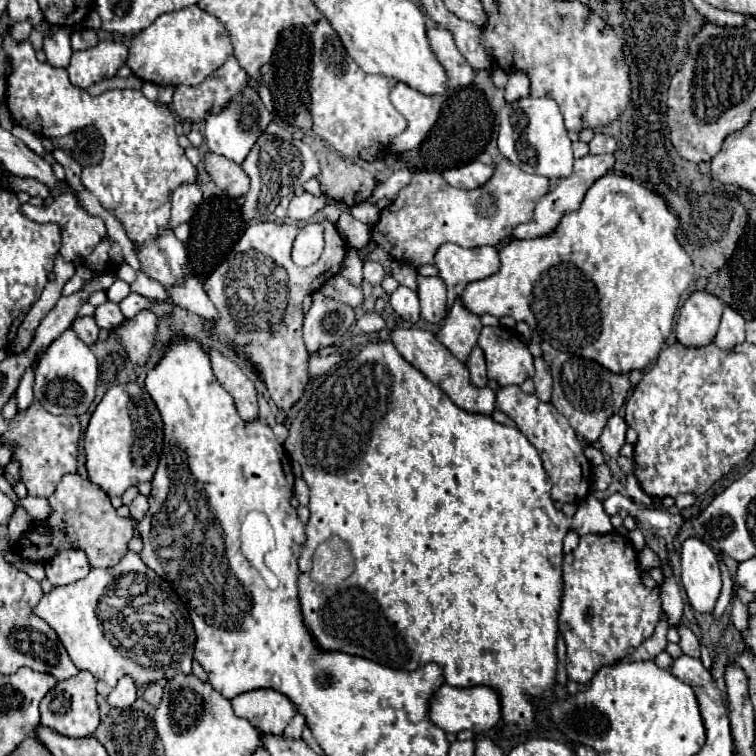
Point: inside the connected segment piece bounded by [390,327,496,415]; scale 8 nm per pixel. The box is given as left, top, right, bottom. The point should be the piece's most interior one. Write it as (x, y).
(420, 347)

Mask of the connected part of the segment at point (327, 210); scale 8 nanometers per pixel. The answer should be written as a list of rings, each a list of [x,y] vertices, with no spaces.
[[[336,203],[336,205],[326,205],[324,209],[320,209],[320,217],[324,217],[326,221],[336,223],[336,221],[338,221],[338,215],[340,215],[344,209],[346,209],[346,205],[342,205],[342,203]]]

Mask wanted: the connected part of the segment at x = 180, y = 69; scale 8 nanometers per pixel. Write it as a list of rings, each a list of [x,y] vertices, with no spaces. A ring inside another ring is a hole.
[[[198,5],[160,15],[148,29],[138,33],[128,49],[128,61],[126,65],[132,69],[136,77],[142,81],[152,81],[156,85],[198,85],[202,83],[210,73],[214,73],[228,57],[232,55],[232,43],[228,37],[228,31],[224,25],[210,13],[202,11]]]

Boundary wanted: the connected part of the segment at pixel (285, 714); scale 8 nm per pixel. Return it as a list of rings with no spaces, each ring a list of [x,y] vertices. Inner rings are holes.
[[[254,689],[232,699],[234,713],[248,719],[262,733],[282,735],[288,721],[296,715],[296,707],[288,697],[274,689]]]

